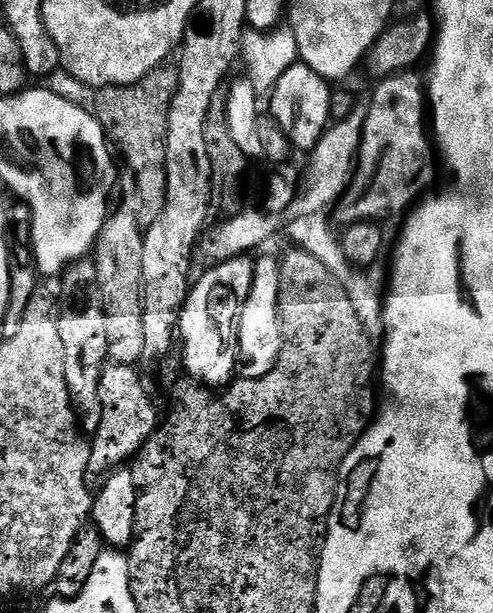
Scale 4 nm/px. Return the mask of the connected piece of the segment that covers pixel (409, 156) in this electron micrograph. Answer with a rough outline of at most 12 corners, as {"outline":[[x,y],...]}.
{"outline":[[386,76],[368,123],[383,141],[373,184],[342,229],[400,217],[434,187],[427,84]]}

